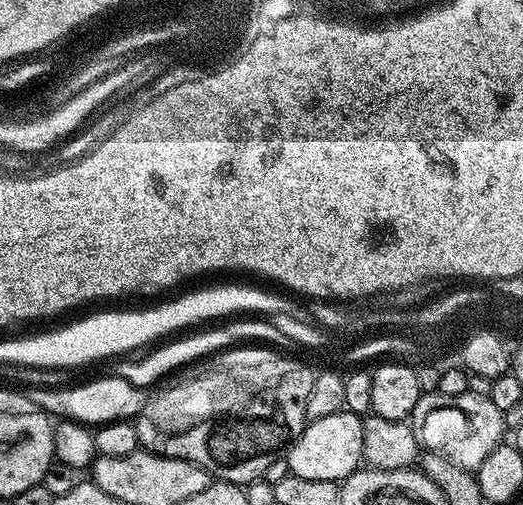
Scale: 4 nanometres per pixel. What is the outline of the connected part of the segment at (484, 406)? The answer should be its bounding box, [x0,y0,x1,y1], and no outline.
[410,392,505,471]

